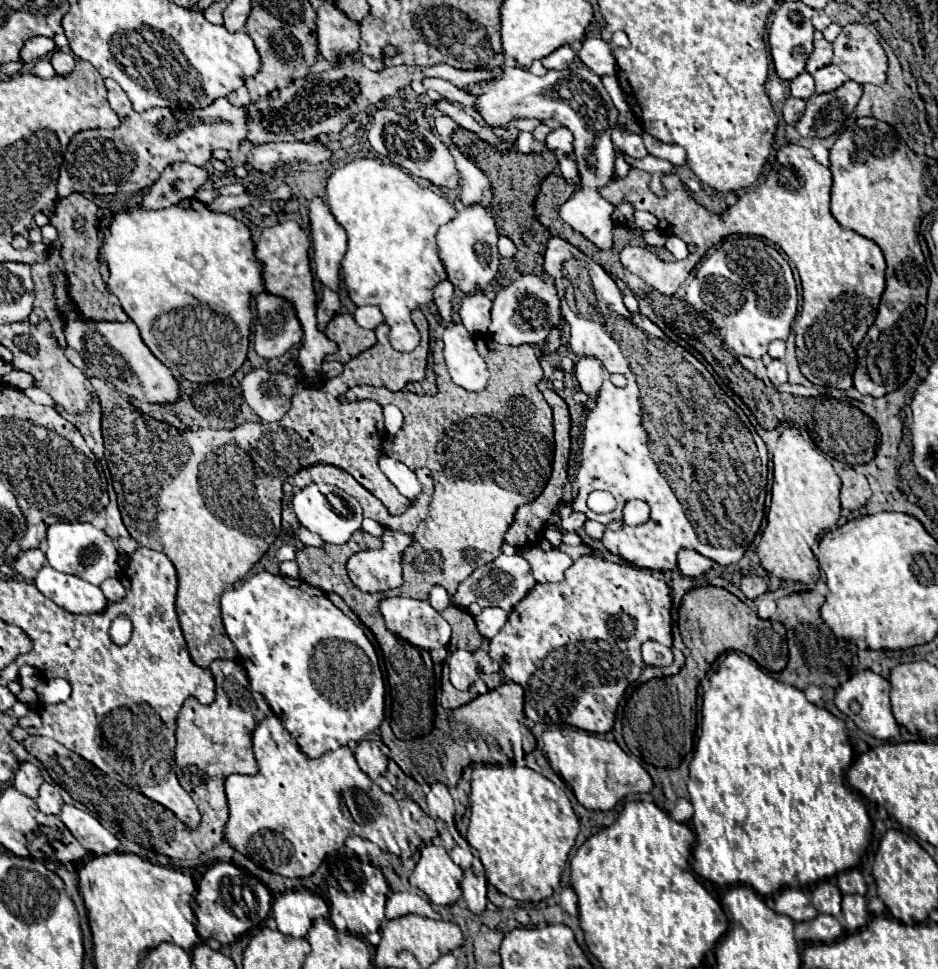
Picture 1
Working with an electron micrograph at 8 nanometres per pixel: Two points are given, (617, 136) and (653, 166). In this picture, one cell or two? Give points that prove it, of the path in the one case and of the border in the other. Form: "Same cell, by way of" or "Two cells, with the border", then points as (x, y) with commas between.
Two cells, with the border (621, 150), (625, 151), (630, 157), (635, 157), (636, 159), (643, 159), (649, 157)

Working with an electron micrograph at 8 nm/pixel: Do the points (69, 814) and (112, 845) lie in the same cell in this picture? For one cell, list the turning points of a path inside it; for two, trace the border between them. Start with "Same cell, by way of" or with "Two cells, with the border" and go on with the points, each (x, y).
Same cell, by way of (82, 823)

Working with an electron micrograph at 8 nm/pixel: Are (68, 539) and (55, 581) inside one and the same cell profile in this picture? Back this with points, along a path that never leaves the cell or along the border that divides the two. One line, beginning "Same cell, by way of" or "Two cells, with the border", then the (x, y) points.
Two cells, with the border (47, 564), (50, 564), (54, 569), (56, 569), (56, 571), (77, 575), (78, 577), (84, 579), (84, 581), (92, 583), (92, 585), (100, 586)

